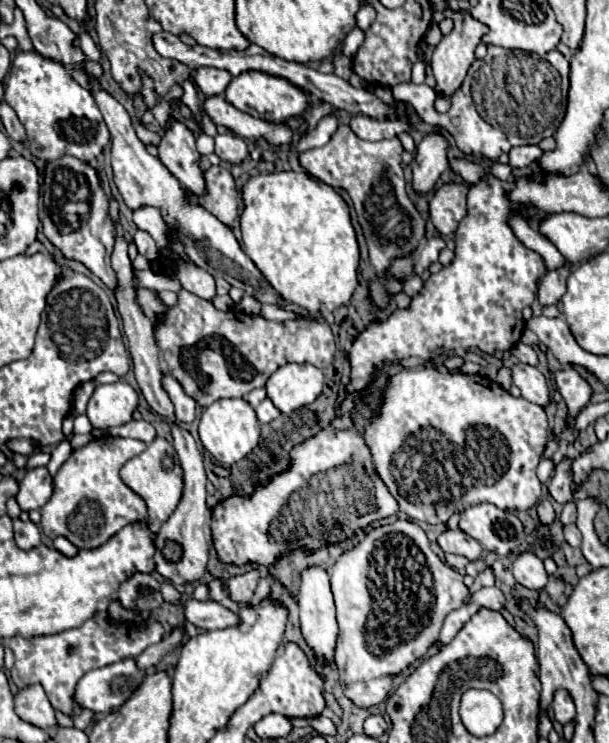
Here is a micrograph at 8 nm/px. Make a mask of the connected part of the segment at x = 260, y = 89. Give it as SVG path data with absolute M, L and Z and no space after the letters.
M242 72L240 76L232 78L230 88L226 88L224 98L246 114L254 114L266 120L288 120L302 116L310 106L310 94L282 76L272 76L266 72Z

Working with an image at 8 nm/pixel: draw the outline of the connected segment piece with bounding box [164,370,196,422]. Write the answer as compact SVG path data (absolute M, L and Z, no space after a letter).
M164 370L164 388L170 394L170 400L176 410L176 418L182 422L192 422L196 418L196 402L194 398L182 392L182 386L172 376L168 376L166 370Z

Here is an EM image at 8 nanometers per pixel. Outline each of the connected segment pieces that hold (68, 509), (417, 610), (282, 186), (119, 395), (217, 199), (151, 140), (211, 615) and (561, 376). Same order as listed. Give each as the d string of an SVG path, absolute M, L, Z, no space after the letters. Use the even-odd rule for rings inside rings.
M102 436L92 440L80 450L74 450L70 458L54 476L54 494L40 508L40 528L50 538L68 538L80 550L94 550L118 534L124 526L146 520L146 504L134 494L122 480L120 468L126 460L134 458L146 448L144 442L134 438Z
M396 520L396 522L392 522L392 524L386 524L386 526L380 526L380 528L374 528L374 530L370 530L370 532L368 532L368 534L366 534L366 536L364 536L364 538L362 538L362 540L360 540L360 542L358 542L358 544L356 544L356 546L352 546L352 548L348 548L348 550L344 550L344 552L342 552L342 554L340 554L340 556L338 556L338 560L336 560L336 564L334 564L334 566L332 566L332 570L330 570L330 584L332 584L332 594L334 594L334 602L336 602L336 620L338 620L338 626L340 626L340 632L338 632L338 640L336 640L336 652L334 652L334 658L336 658L336 664L338 664L338 668L340 668L340 684L342 684L342 688L344 688L344 694L346 694L346 696L348 696L348 698L350 698L350 700L352 700L352 702L354 702L354 704L356 704L356 706L360 706L360 708L370 708L370 706L374 706L374 704L380 704L380 702L382 702L382 700L384 700L384 698L386 698L386 696L388 696L388 692L390 692L390 688L392 688L392 678L390 678L390 676L394 676L394 674L398 674L398 672L402 672L402 670L404 670L404 668L408 668L408 666L410 666L410 664L412 664L412 662L416 662L416 660L420 660L420 656L424 656L424 654L426 654L426 652L428 652L428 648L430 648L430 646L432 646L432 644L434 644L434 642L436 642L436 640L438 640L438 632L440 632L440 628L442 628L442 622L444 622L444 618L446 618L446 616L448 616L448 614L450 614L450 612L452 612L452 610L456 610L456 608L460 608L460 606L462 606L462 604L464 604L464 600L466 600L466 598L468 598L468 596L470 596L470 594L468 594L468 588L466 588L466 584L464 584L464 580L462 580L462 576L460 576L460 574L458 574L458 572L456 572L456 570L454 570L454 568L452 568L452 566L448 566L448 564L446 564L446 562L444 562L444 560L440 560L440 556L438 556L438 554L436 554L436 552L434 552L434 550L432 550L432 548L430 548L430 544L428 544L428 538L426 538L426 534L424 534L424 530L422 530L422 528L420 528L420 526L418 526L418 524L416 524L416 522L410 522L410 520ZM378 540L394 540L394 548L392 548L392 544L384 544L384 546L382 546L382 542L378 542Z
M288 170L258 174L250 176L244 184L242 202L242 248L286 302L298 304L308 312L334 312L352 298L354 288L358 286L358 242L350 220L350 208L332 186L312 178L306 172Z
M126 382L96 386L86 416L94 428L108 430L132 420L132 412L138 406L138 394Z
M212 166L212 168L208 168L208 170L206 170L206 190L208 190L206 196L194 196L194 194L190 194L190 192L188 192L188 196L190 196L194 202L202 204L202 206L204 206L208 212L212 212L218 220L222 220L224 224L232 226L234 220L236 220L236 216L238 216L238 192L236 192L232 174L230 174L224 166Z
M136 126L136 134L138 134L138 138L140 138L144 144L154 144L154 146L160 146L162 134L158 134L158 132L154 132L154 130L148 130L146 126Z
M188 598L184 602L182 610L184 610L186 620L202 630L220 630L220 628L228 628L228 626L238 624L238 618L214 600L200 602L196 598Z
M572 366L556 370L554 372L554 382L556 382L556 388L566 402L568 416L576 418L576 414L590 402L592 386Z

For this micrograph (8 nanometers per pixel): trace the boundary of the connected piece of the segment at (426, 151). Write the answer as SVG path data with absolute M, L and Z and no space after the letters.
M438 132L428 134L416 148L416 158L412 160L412 188L416 194L428 194L440 174L448 168L448 158L446 158L446 138Z

